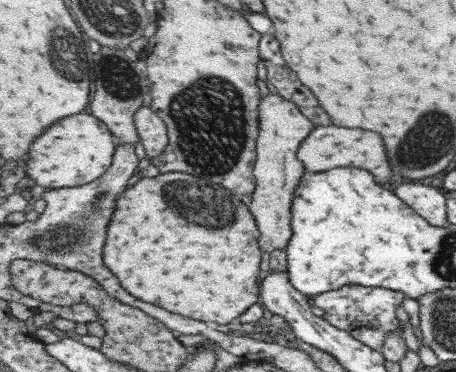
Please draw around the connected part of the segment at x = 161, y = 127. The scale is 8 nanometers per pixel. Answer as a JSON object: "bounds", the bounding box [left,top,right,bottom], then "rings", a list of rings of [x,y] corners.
{"bounds":[135,107,169,159],"rings":[[[142,107],[135,114],[135,125],[144,146],[147,158],[155,159],[164,152],[169,143],[167,124],[149,107]]]}

